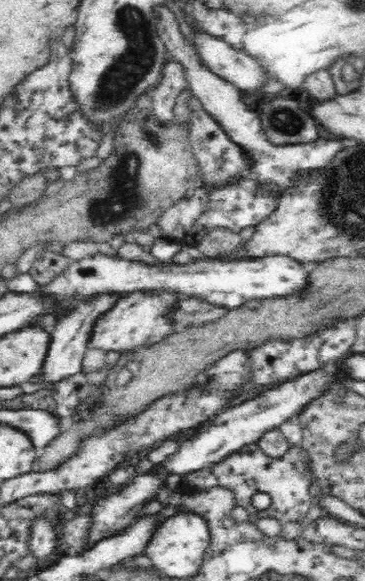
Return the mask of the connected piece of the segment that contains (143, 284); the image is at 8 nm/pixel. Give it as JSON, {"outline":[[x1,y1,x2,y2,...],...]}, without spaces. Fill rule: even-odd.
{"outline":[[98,252,91,257,72,261,53,281,49,281,41,291,34,293,35,298,42,299,42,302,47,302,53,307,47,307,47,311,41,315,35,315,28,325,45,329,47,319,56,324,61,318,75,311,81,303,89,303,105,295,122,297,145,292,171,293,199,299,225,311,233,310,245,306,245,303,253,299,265,300,274,296,292,295,305,283,306,276,307,272,303,270,301,263,289,255,199,258,186,265,165,262,148,265,141,261,121,259,117,255,109,257]]}

